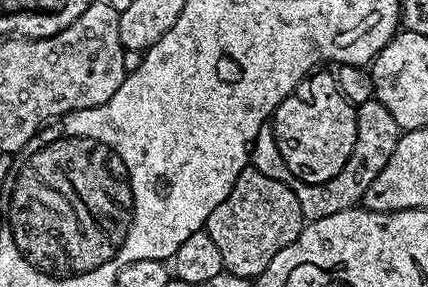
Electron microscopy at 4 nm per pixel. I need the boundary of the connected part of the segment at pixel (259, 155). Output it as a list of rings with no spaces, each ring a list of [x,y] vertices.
[[[376,97],[371,98],[366,104],[356,107],[356,121],[358,125],[355,127],[354,152],[350,156],[350,160],[346,160],[346,164],[340,169],[340,174],[331,178],[329,182],[322,184],[297,182],[290,172],[288,162],[282,156],[272,127],[268,124],[261,128],[258,136],[252,142],[251,169],[262,172],[262,176],[270,176],[270,180],[282,180],[287,186],[292,187],[308,222],[317,222],[326,216],[334,216],[334,212],[359,207],[364,201],[366,188],[370,188],[370,184],[374,184],[374,180],[378,180],[378,172],[382,172],[382,168],[386,168],[386,160],[390,160],[402,131],[398,120],[394,120],[394,116],[390,116],[390,108],[386,108],[386,104],[382,104]]]

